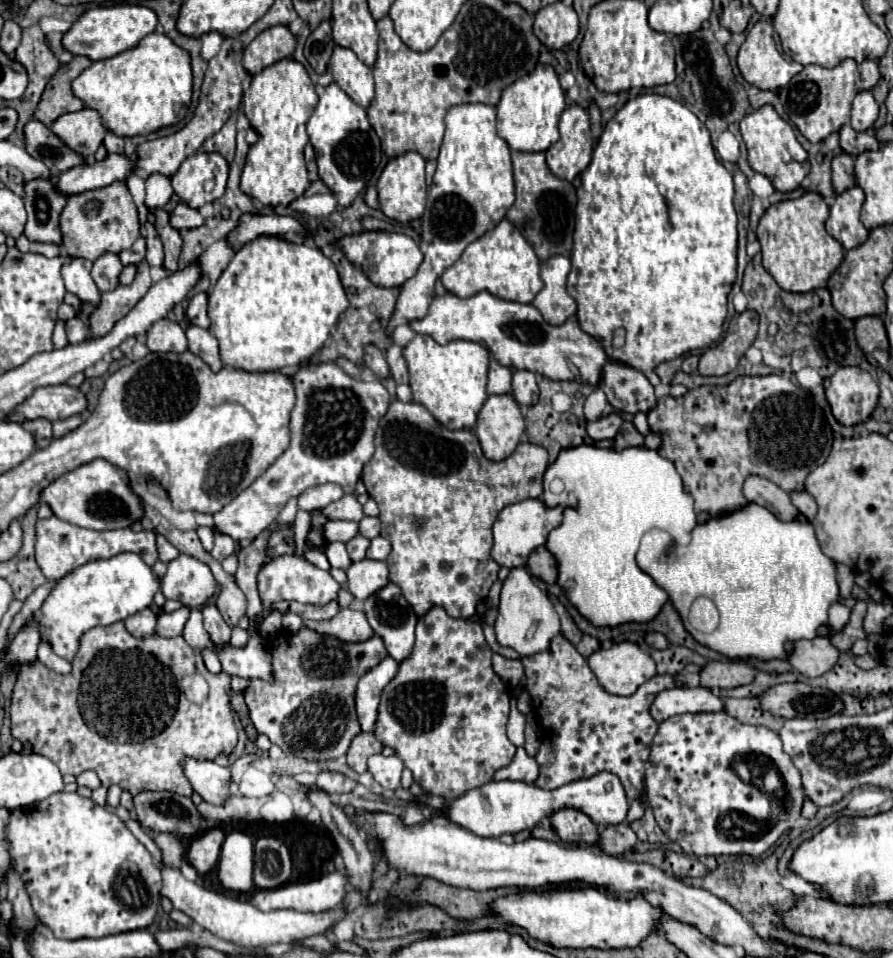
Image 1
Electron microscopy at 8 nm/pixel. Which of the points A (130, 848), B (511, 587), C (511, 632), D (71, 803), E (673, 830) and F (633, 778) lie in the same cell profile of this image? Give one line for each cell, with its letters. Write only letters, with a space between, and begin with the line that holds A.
A D
B C
E
F

